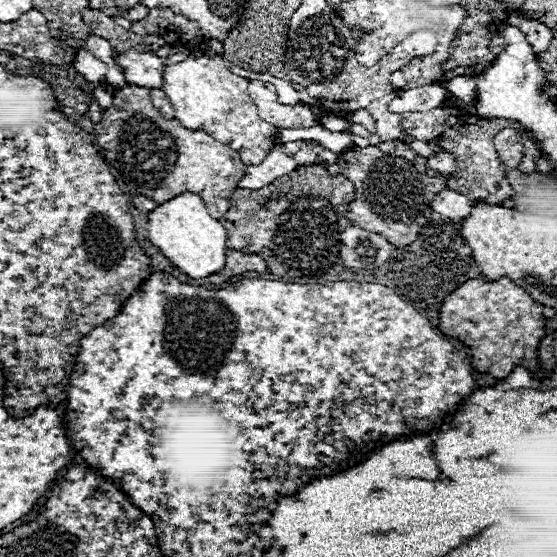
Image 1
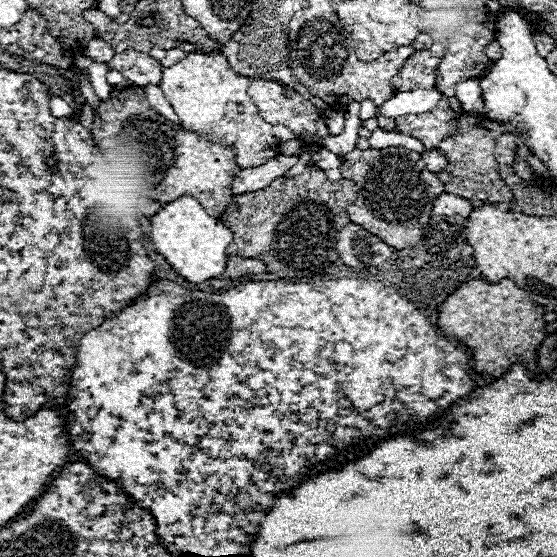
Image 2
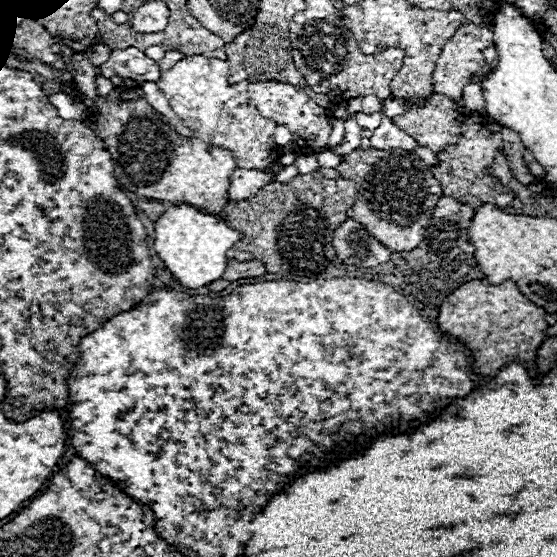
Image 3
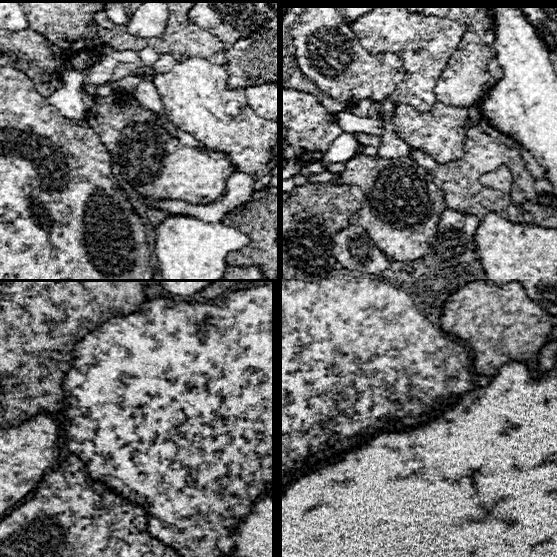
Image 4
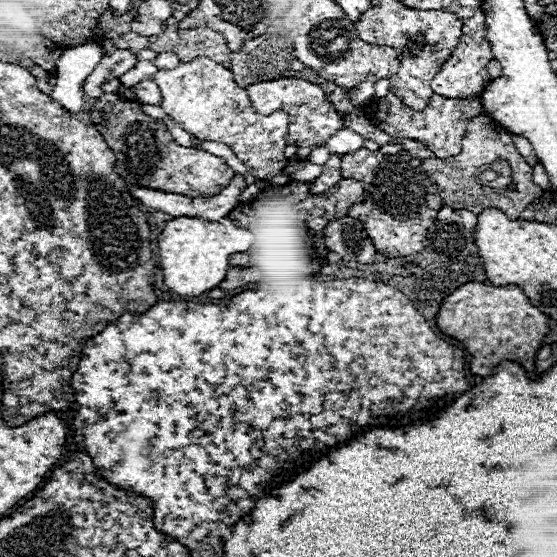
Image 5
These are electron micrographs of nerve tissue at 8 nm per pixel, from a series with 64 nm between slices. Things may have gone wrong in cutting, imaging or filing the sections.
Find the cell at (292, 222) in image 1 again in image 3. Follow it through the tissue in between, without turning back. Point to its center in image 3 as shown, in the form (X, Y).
(290, 226)

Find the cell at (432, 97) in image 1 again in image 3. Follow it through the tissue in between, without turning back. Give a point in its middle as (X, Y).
(393, 107)

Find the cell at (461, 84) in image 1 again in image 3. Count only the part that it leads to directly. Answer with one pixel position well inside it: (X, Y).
(473, 98)

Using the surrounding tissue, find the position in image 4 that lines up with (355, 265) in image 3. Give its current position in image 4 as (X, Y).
(359, 272)

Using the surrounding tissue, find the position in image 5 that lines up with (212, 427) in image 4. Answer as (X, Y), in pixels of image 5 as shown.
(219, 424)

